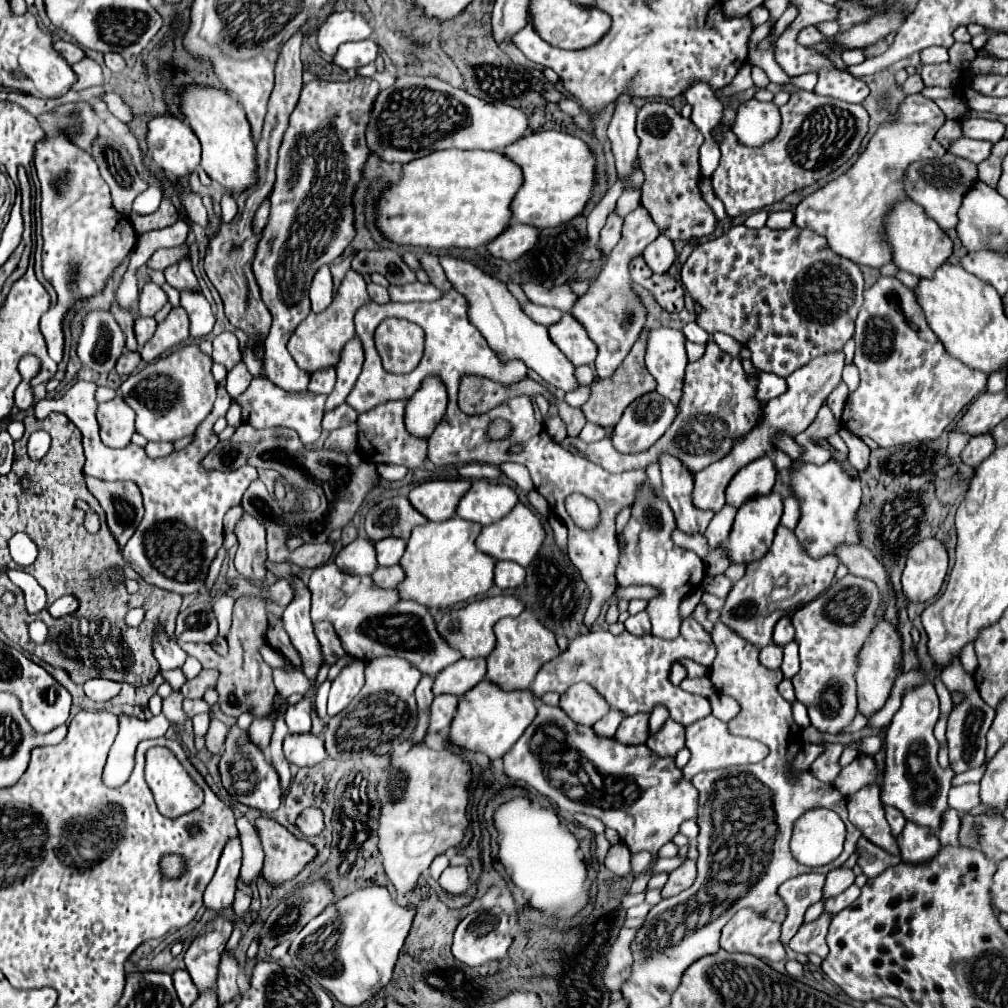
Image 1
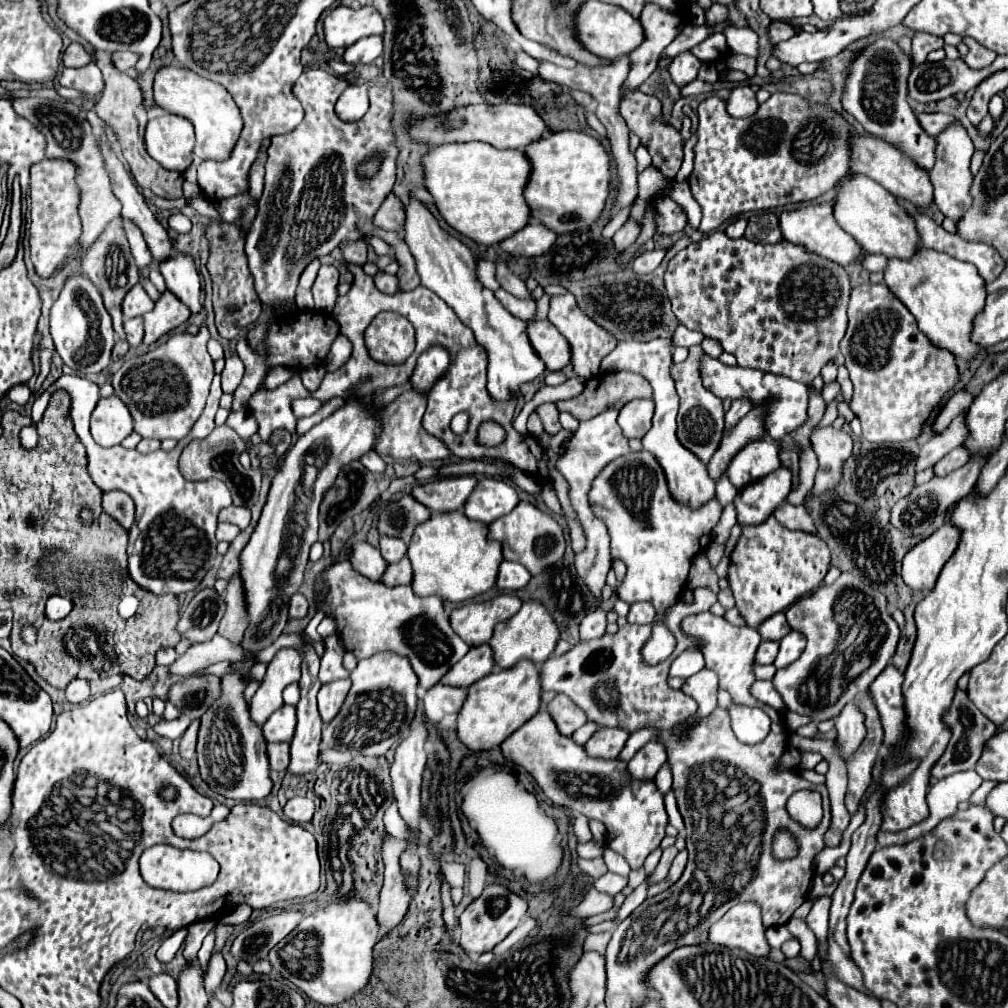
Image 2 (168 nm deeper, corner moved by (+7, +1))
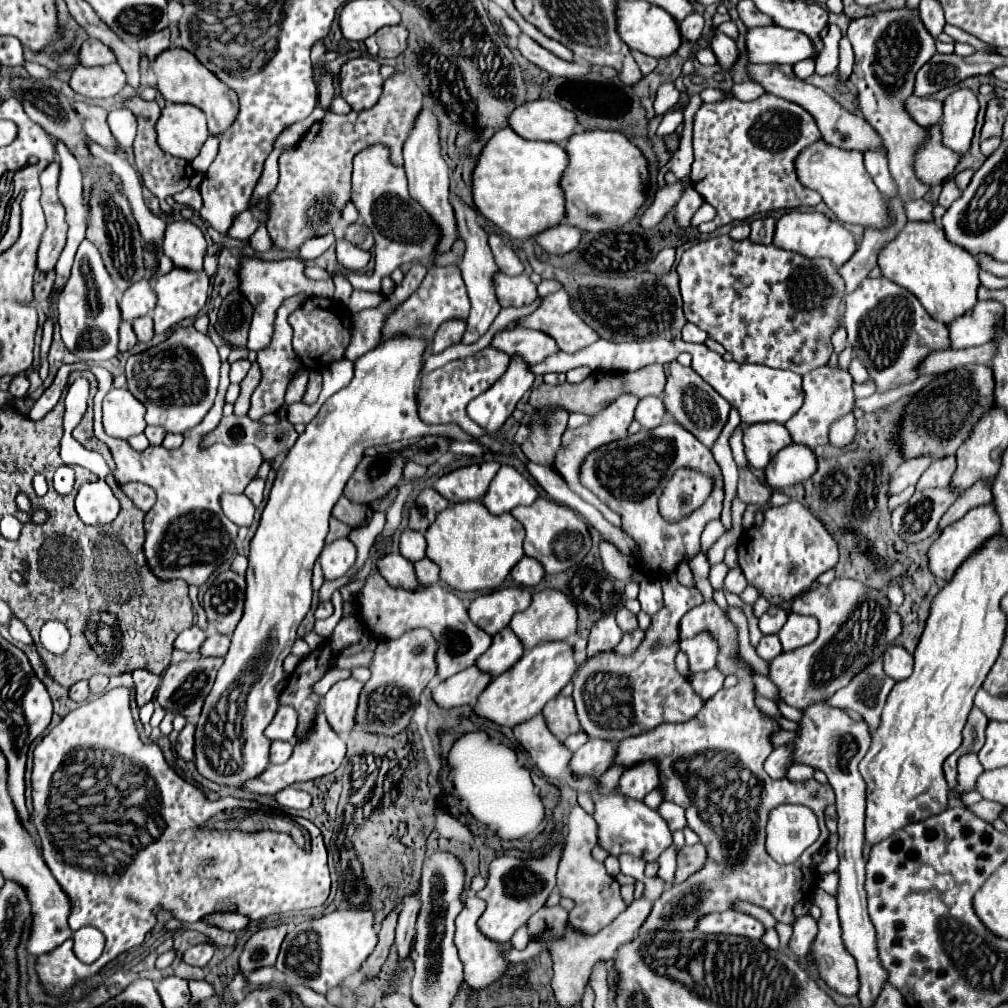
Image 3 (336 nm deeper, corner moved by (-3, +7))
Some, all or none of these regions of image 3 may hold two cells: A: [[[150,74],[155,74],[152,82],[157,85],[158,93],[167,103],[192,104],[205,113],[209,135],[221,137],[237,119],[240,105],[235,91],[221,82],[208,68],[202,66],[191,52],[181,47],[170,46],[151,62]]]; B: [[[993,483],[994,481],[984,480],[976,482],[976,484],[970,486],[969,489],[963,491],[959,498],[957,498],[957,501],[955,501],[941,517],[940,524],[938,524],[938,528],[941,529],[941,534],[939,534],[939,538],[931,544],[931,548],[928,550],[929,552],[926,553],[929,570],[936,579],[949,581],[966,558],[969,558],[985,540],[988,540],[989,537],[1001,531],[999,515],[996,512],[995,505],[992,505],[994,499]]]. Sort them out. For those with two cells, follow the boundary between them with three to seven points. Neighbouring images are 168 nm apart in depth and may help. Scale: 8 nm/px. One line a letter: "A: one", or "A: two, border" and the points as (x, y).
A: one
B: two, border (991, 504), (973, 507), (941, 530)

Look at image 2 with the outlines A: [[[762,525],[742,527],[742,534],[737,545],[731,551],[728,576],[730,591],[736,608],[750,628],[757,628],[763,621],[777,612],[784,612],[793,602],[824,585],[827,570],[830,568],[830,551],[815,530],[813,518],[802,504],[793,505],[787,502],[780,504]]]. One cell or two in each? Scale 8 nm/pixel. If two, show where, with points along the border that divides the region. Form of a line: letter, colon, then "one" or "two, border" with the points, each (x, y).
A: two, border (772, 517), (790, 529), (800, 529), (817, 534)

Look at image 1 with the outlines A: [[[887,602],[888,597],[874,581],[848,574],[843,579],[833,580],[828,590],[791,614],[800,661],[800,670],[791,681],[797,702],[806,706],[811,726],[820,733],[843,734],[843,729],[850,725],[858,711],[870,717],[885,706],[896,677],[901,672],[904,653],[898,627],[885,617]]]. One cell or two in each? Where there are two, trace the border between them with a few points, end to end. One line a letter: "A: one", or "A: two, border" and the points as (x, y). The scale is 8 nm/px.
A: two, border (882, 593), (874, 610), (874, 623), (855, 656), (852, 675), (856, 685), (858, 710)

